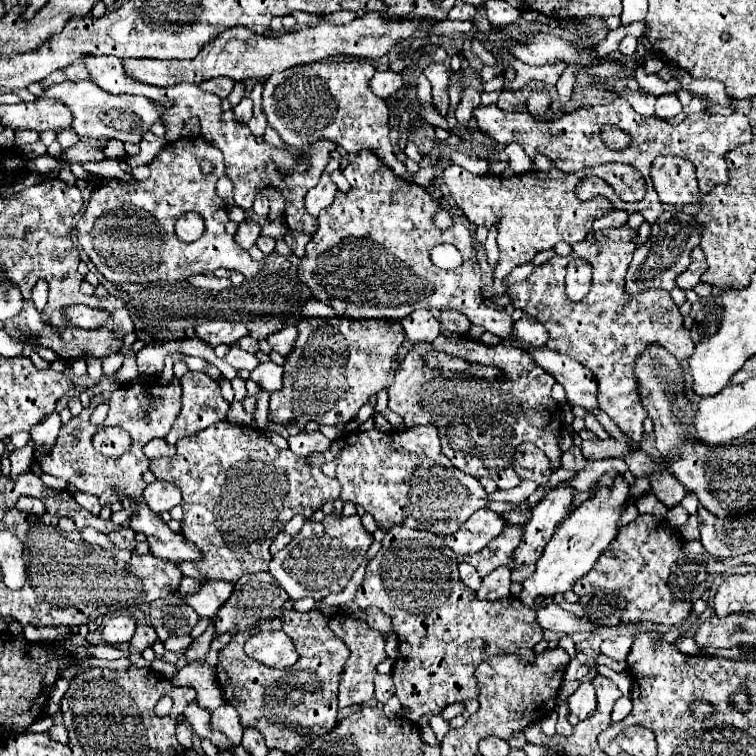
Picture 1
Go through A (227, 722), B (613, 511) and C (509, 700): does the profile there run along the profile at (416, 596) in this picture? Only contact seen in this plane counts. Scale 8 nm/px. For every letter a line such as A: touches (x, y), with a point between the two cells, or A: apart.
A: apart
B: touches (525, 605)
C: touches (496, 655)

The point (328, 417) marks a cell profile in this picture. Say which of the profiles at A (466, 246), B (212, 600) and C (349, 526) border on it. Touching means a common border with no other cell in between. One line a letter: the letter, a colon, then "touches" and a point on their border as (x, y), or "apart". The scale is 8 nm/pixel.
A: touches (373, 318)
B: apart
C: apart

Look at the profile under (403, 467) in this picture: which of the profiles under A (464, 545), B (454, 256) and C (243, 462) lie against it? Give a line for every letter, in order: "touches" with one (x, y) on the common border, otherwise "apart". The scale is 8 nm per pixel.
A: touches (465, 521)
B: apart
C: touches (340, 485)

